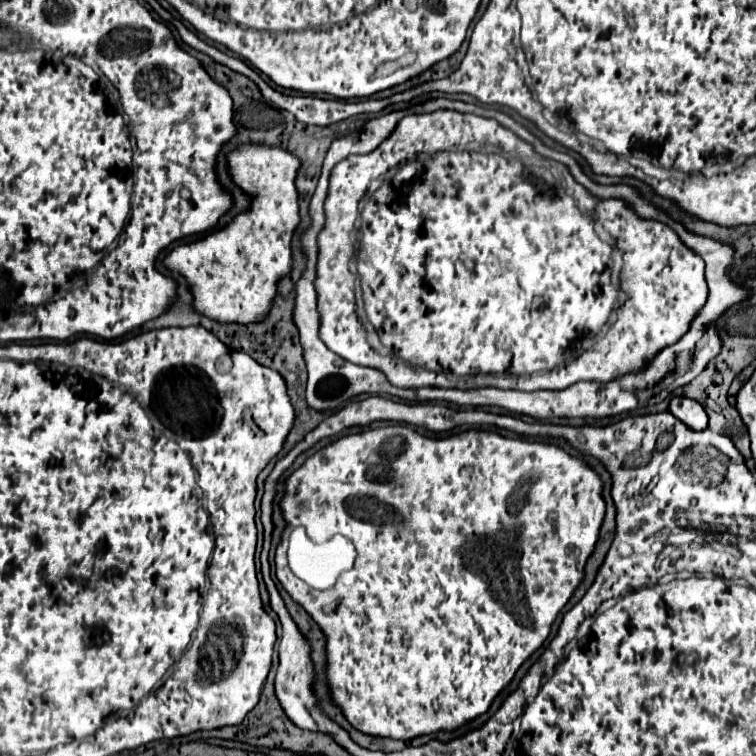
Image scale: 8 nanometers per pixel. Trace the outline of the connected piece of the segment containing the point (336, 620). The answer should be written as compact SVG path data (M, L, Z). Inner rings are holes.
M390 425L342 437L312 455L290 475L286 495L280 501L288 527L276 549L276 577L288 595L314 617L328 639L328 683L334 703L344 711L346 719L356 729L370 735L412 739L416 735L452 731L486 713L494 697L510 683L518 667L544 643L556 615L582 581L582 569L588 555L594 551L606 511L600 491L600 477L580 459L570 457L564 449L538 441L504 439L494 431L464 431L446 439L430 439L408 425Z

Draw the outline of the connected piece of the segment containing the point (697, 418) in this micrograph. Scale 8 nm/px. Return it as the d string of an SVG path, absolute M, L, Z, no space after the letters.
M674 397L670 401L668 411L674 417L678 417L684 425L688 425L692 431L704 431L708 427L708 417L698 401L692 401L688 397Z

